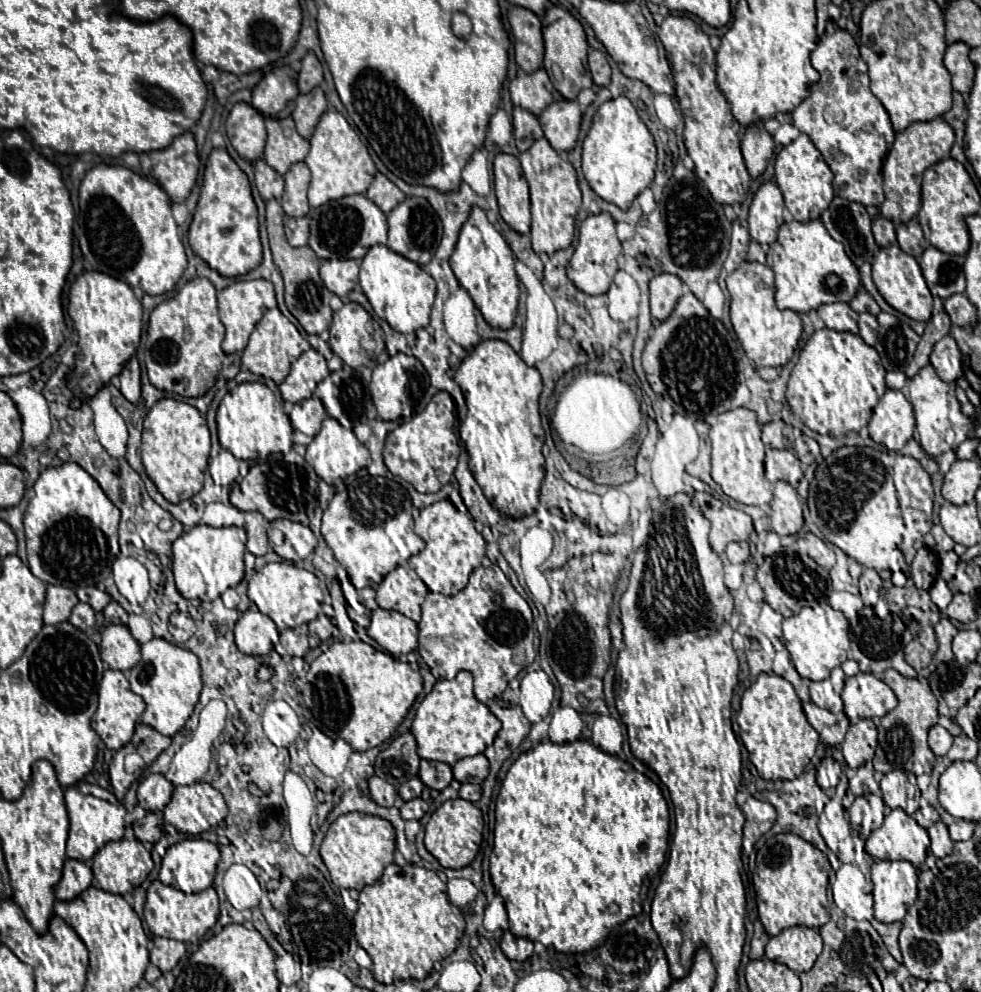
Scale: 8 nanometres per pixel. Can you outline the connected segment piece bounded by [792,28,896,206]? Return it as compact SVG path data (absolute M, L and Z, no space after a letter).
M836 28L832 34L826 34L812 52L812 66L820 72L820 80L810 88L810 96L792 112L792 118L794 126L812 140L834 172L836 196L862 206L880 206L884 202L882 164L896 132L888 112L870 92L868 74L858 72L858 62L858 44L846 30Z

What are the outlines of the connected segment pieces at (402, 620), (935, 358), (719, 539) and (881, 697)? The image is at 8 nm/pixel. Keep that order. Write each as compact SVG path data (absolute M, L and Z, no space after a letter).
M379 606L370 613L368 636L374 638L392 656L404 656L418 648L418 624L414 620L406 618L404 614L398 614L392 610L382 610Z
M944 336L934 344L930 364L944 382L956 382L962 376L962 354L952 336Z
M694 492L692 502L694 506L698 506L704 518L712 524L710 546L718 556L724 554L724 548L728 542L748 540L752 532L752 518L748 514L722 504L712 494L706 494L706 492Z
M864 672L846 678L842 702L848 718L880 718L894 710L894 706L898 704L890 686Z

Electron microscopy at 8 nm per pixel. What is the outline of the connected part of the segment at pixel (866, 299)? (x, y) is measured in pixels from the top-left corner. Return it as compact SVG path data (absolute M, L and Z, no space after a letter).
M860 288L858 296L850 302L850 308L852 308L852 310L856 310L856 312L870 312L870 314L874 314L874 316L878 316L878 314L880 314L878 304L874 302L874 298L872 298L864 288Z

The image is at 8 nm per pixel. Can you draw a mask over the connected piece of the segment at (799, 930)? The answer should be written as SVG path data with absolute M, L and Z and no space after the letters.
M792 926L770 938L766 944L766 958L786 964L794 972L806 972L814 966L822 952L822 936L808 926Z

